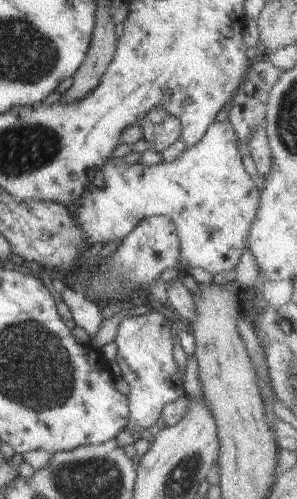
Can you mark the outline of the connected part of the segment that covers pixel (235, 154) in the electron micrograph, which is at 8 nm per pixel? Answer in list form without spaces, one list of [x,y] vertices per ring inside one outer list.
[[[229,120],[215,121],[209,125],[201,140],[190,149],[182,152],[172,162],[162,161],[156,165],[145,165],[135,155],[131,157],[111,157],[99,173],[90,172],[90,183],[85,188],[73,214],[86,234],[92,255],[103,244],[122,238],[122,240],[143,219],[152,216],[169,217],[176,226],[180,246],[180,269],[190,264],[203,268],[212,275],[232,272],[243,251],[248,248],[247,239],[253,226],[260,204],[260,188],[245,171],[241,153],[237,149],[237,137]]]

